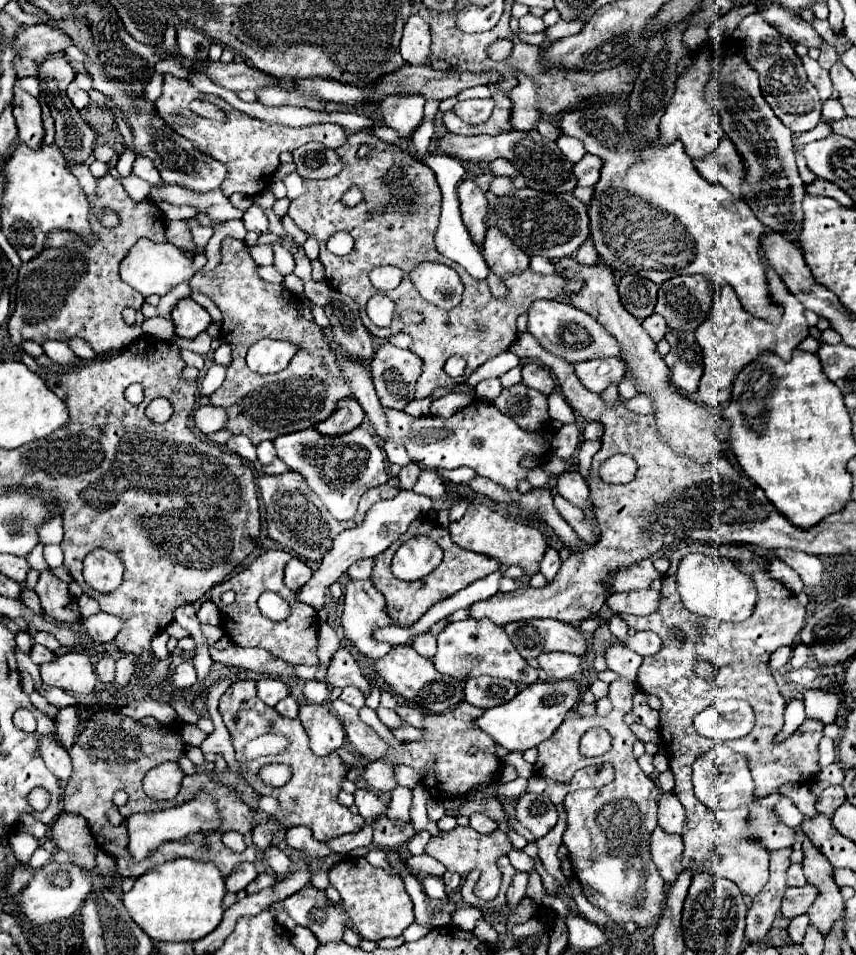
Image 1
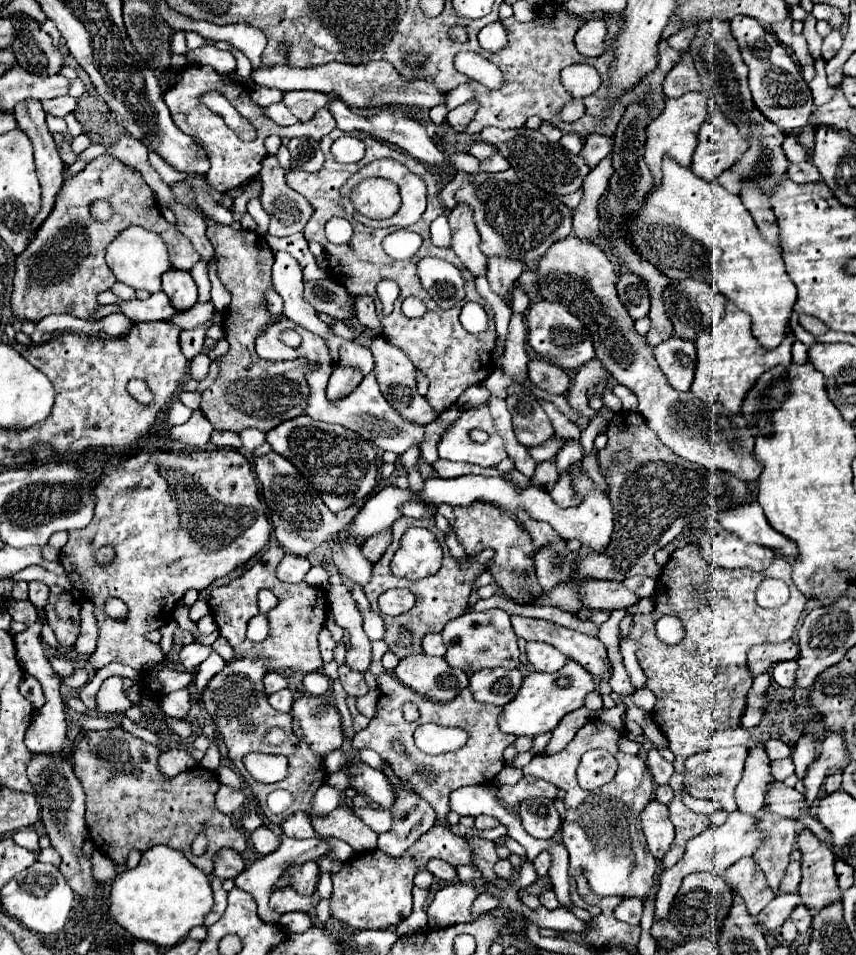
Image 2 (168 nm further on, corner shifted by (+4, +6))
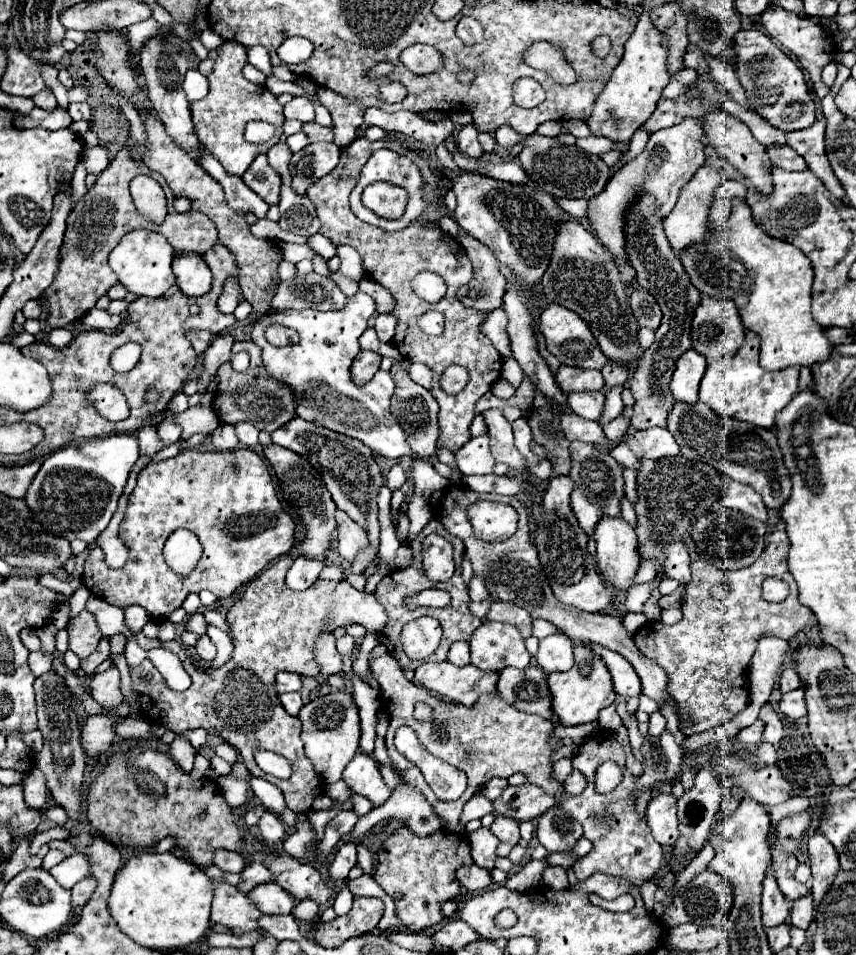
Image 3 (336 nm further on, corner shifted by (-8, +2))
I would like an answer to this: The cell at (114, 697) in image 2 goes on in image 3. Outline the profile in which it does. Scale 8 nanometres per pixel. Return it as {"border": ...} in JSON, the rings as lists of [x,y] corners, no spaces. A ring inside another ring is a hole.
{"border":[[[112,713],[88,717],[86,725],[82,727],[82,747],[90,759],[98,759],[100,755],[108,753],[114,743],[114,721]]]}

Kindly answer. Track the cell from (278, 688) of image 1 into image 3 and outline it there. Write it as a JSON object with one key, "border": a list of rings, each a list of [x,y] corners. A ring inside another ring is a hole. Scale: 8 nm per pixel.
{"border":[[[280,671],[280,673],[276,675],[276,689],[278,689],[278,693],[298,691],[300,687],[302,687],[300,675],[296,675],[296,673],[286,673],[286,671]]]}

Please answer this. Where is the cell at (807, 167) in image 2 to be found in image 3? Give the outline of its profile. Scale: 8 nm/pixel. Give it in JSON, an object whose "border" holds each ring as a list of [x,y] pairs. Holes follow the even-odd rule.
{"border":[[[788,145],[786,147],[766,147],[766,151],[768,151],[772,165],[778,165],[780,169],[804,169],[806,167],[804,159]]]}

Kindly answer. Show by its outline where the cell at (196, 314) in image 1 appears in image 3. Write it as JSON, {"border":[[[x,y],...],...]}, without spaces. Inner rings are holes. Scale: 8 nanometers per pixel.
{"border":[[[176,253],[172,261],[172,269],[176,275],[176,285],[188,297],[200,297],[210,291],[212,271],[206,265],[202,255],[194,253]]]}

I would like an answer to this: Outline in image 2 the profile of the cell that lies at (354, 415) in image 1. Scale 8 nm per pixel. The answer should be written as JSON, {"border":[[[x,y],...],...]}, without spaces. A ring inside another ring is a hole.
{"border":[[[334,369],[328,381],[326,397],[330,401],[338,401],[348,397],[362,381],[362,375],[356,369]]]}

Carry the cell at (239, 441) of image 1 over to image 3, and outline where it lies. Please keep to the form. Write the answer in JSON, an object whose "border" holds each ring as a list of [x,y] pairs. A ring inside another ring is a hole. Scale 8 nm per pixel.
{"border":[[[222,425],[218,429],[214,429],[214,433],[210,435],[212,439],[212,445],[218,449],[218,451],[232,451],[232,449],[240,449],[240,441],[234,433],[234,427],[232,425]]]}

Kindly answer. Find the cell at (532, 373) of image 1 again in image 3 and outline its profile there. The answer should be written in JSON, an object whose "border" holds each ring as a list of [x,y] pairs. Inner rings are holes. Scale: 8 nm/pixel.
{"border":[[[562,365],[554,377],[564,389],[568,391],[602,391],[604,389],[604,377],[600,371],[588,371],[588,369],[578,369],[578,367],[566,367]]]}

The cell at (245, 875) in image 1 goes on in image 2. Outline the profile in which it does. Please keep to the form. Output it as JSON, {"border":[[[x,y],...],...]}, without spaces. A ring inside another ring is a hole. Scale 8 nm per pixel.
{"border":[[[222,849],[222,853],[218,853],[218,857],[214,857],[214,875],[220,881],[236,879],[244,869],[246,869],[246,865],[244,865],[240,853],[236,853],[232,849]]]}

